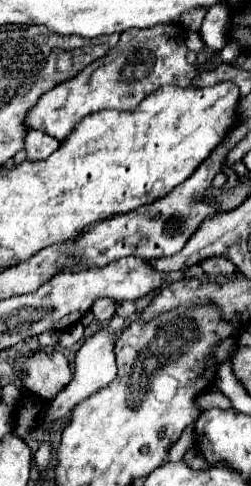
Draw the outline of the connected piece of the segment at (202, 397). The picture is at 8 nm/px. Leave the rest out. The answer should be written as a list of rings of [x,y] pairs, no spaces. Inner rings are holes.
[[[207,389],[203,393],[199,393],[197,397],[197,405],[199,409],[209,409],[209,407],[219,407],[219,409],[231,409],[231,401],[217,389]]]

